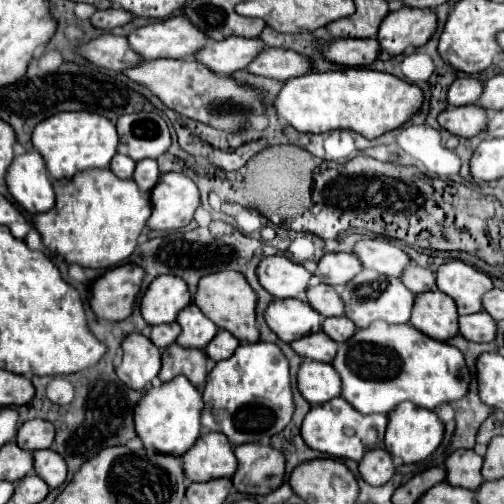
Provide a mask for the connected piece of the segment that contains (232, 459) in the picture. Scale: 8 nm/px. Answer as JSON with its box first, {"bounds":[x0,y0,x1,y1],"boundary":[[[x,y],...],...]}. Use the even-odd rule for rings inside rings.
{"bounds":[182,432,238,482],"boundary":[[[220,432],[202,434],[200,440],[182,456],[182,460],[190,482],[232,478],[238,468],[234,448],[230,440]]]}

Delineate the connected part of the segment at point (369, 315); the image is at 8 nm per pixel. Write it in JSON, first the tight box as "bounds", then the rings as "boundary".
{"bounds":[338,268,414,328],"boundary":[[[364,268],[354,280],[350,280],[346,286],[338,288],[344,304],[346,304],[346,316],[358,326],[358,328],[368,328],[374,320],[384,320],[388,324],[404,324],[410,322],[412,316],[412,304],[414,304],[414,294],[402,284],[398,278],[384,276],[376,270]]]}

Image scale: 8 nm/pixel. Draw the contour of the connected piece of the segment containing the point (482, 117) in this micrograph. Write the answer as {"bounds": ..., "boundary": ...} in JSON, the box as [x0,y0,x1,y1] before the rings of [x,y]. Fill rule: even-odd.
{"bounds":[438,104,486,138],"boundary":[[[472,104],[472,106],[448,106],[444,112],[438,114],[440,128],[448,130],[460,138],[472,138],[486,128],[486,110]]]}

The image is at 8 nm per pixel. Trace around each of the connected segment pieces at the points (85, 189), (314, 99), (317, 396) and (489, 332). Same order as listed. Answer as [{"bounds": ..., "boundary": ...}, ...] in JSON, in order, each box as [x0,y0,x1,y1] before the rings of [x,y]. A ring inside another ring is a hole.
[{"bounds":[34,168,152,270],"boundary":[[[96,168],[68,180],[54,180],[52,184],[56,206],[50,212],[34,216],[34,226],[50,252],[62,254],[68,264],[106,270],[126,260],[136,250],[152,206],[134,180],[122,180],[108,168]]]},{"bounds":[272,68,424,138],"boundary":[[[342,68],[328,72],[308,72],[284,82],[272,106],[276,116],[298,132],[322,134],[338,128],[354,130],[366,138],[376,138],[402,126],[418,112],[424,96],[416,84],[370,68]]]},{"bounds":[298,360,342,406],"boundary":[[[304,360],[298,370],[298,390],[312,406],[318,406],[342,396],[342,380],[332,364]]]},{"bounds":[460,312,496,342],"boundary":[[[476,312],[472,316],[460,316],[460,332],[470,342],[492,342],[496,338],[496,320],[488,312]]]}]

